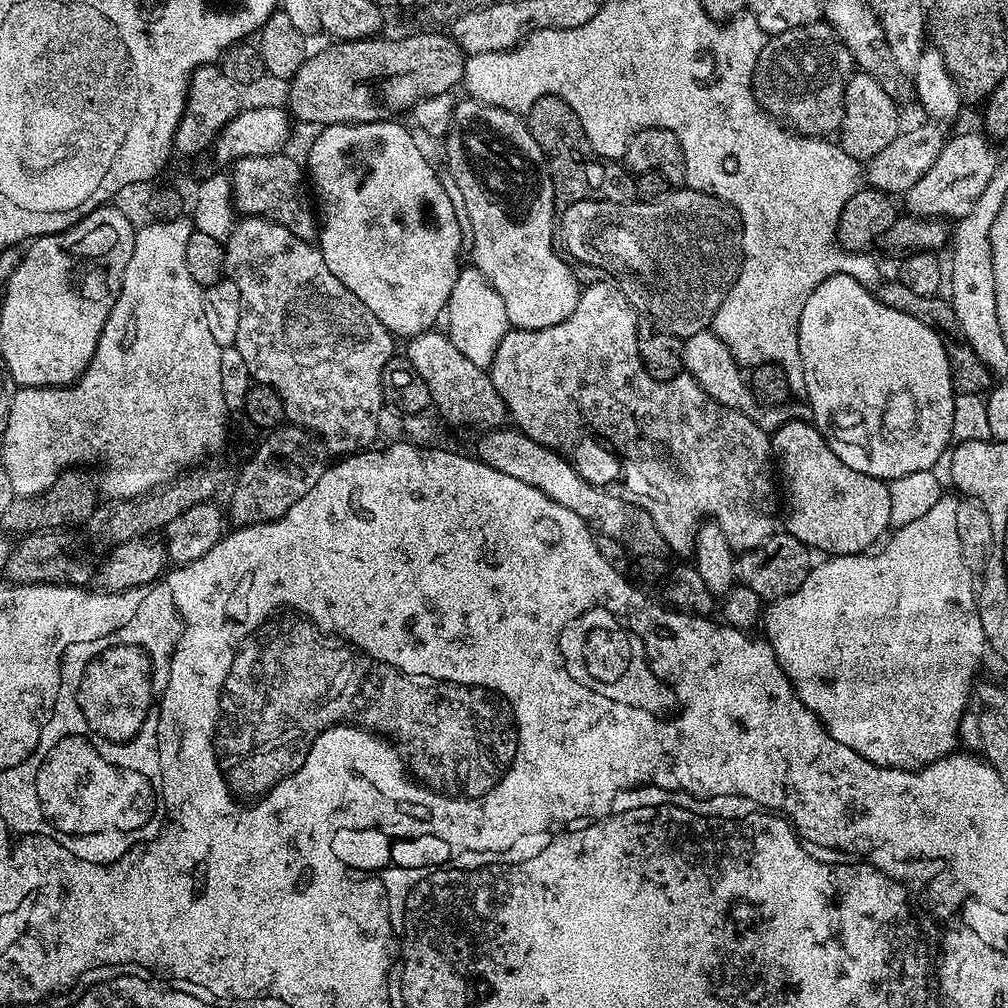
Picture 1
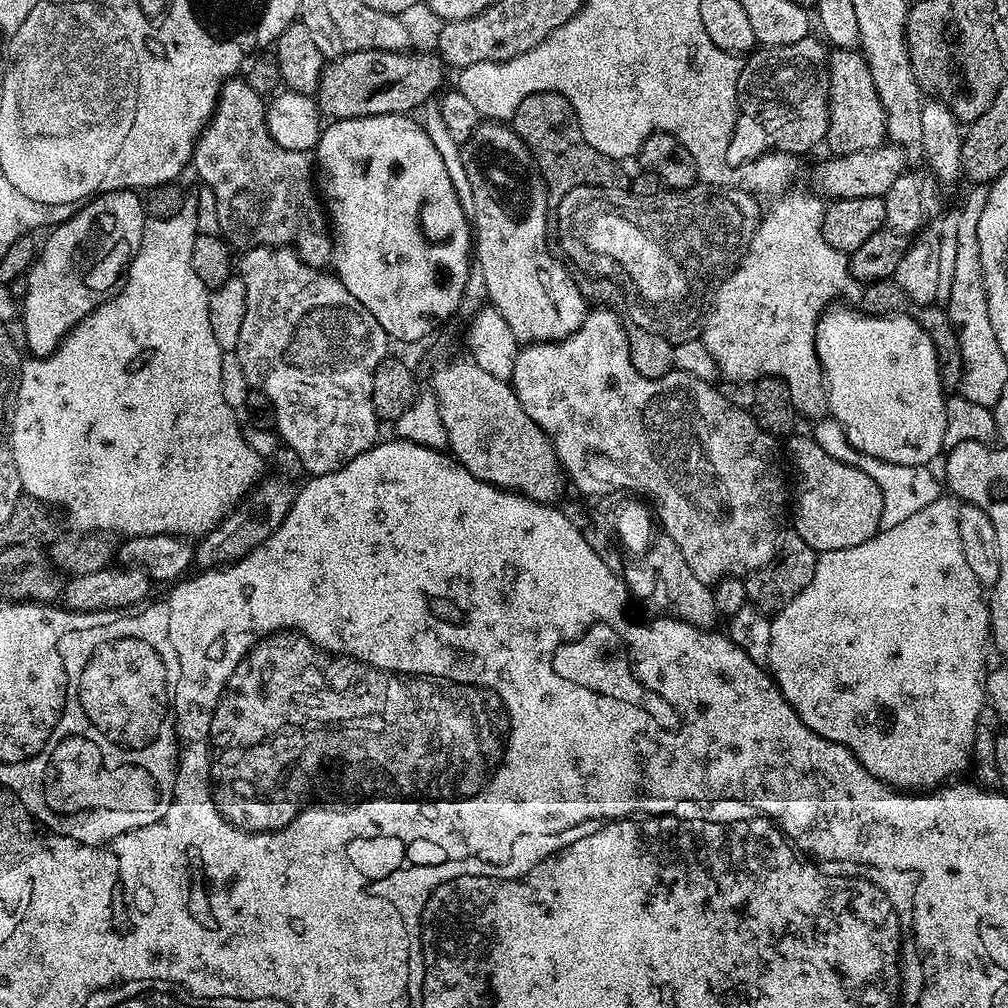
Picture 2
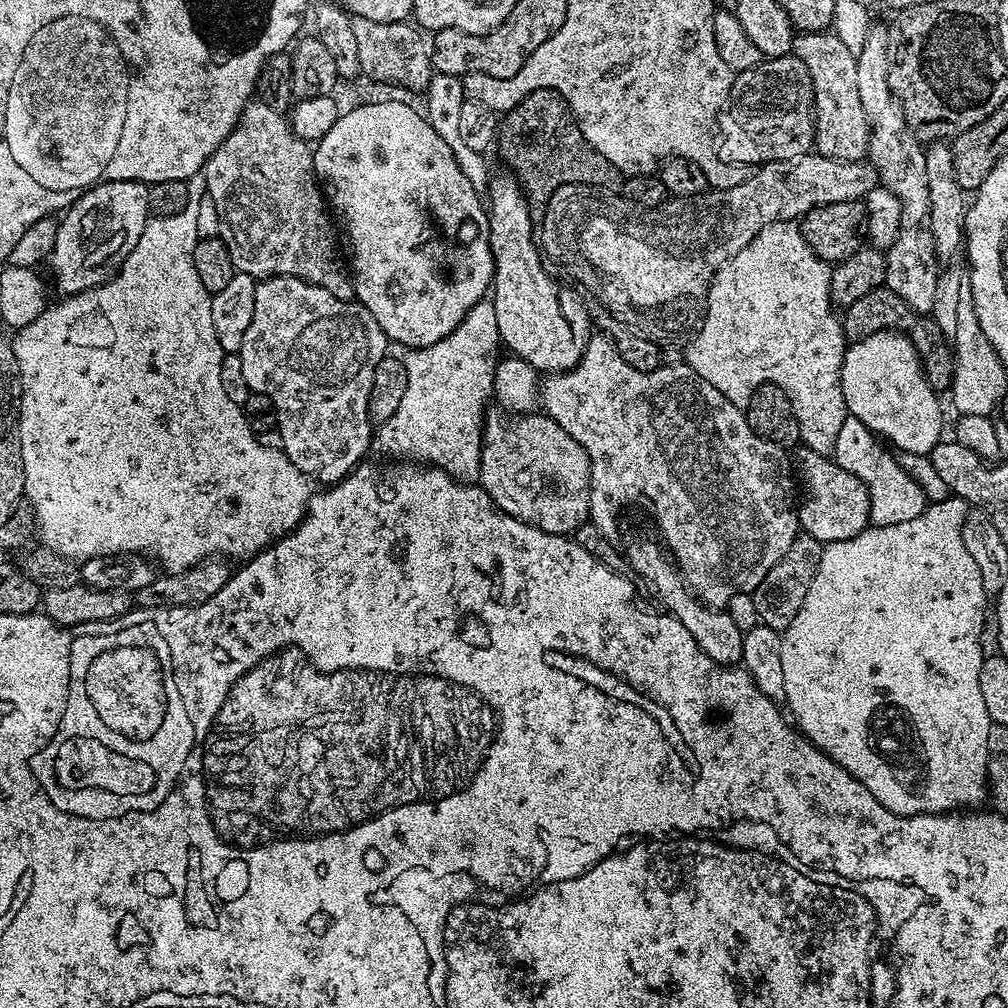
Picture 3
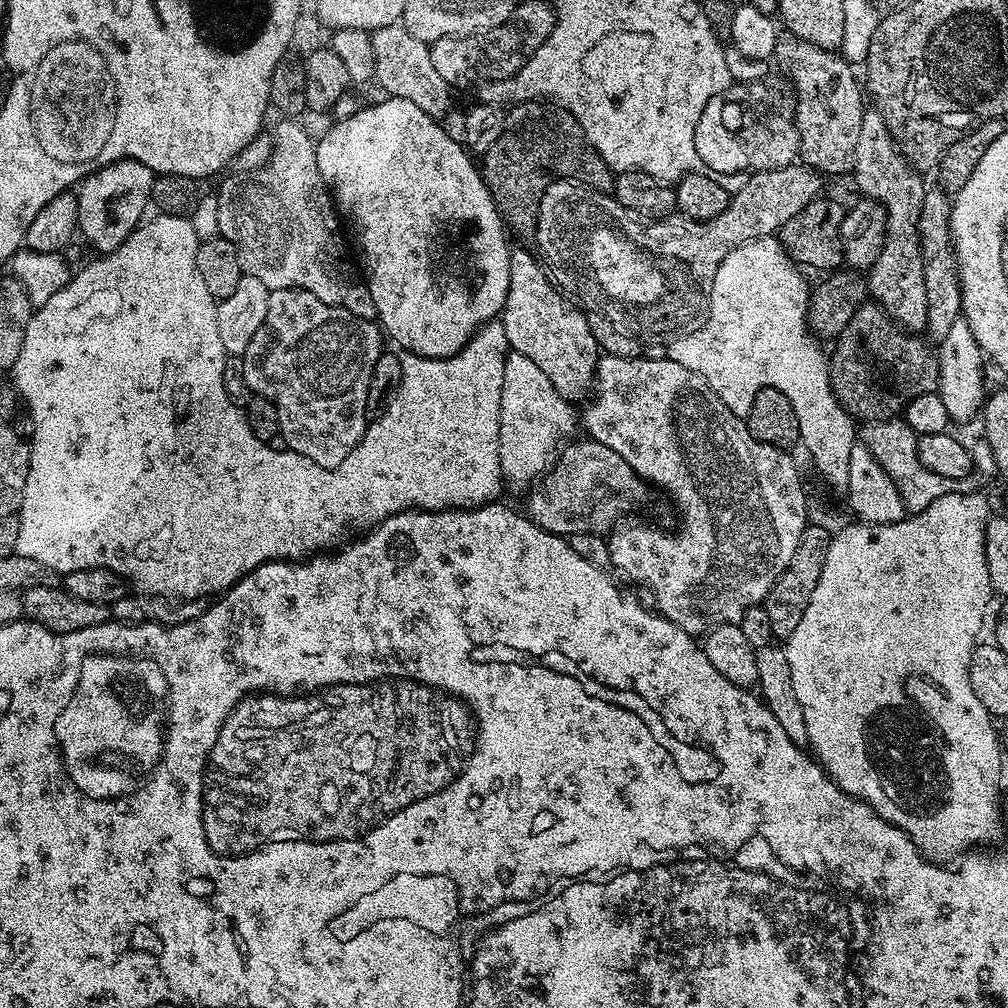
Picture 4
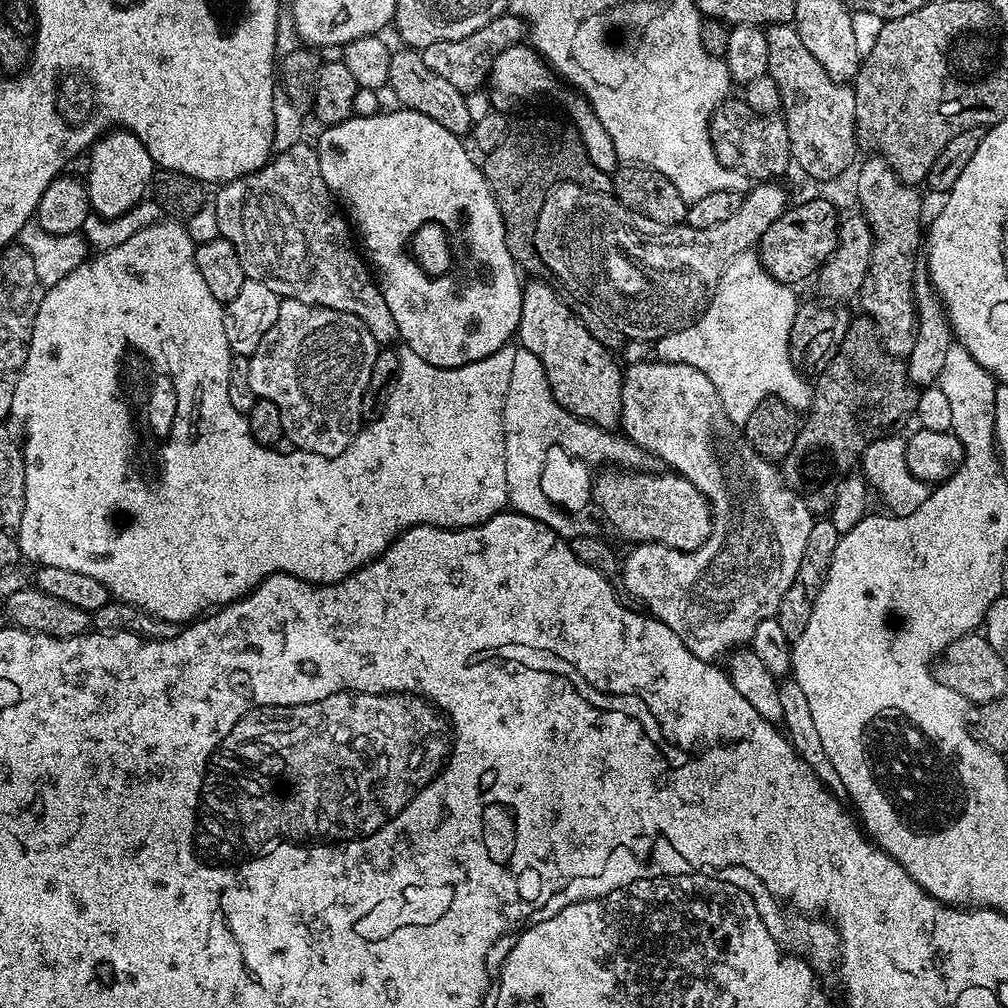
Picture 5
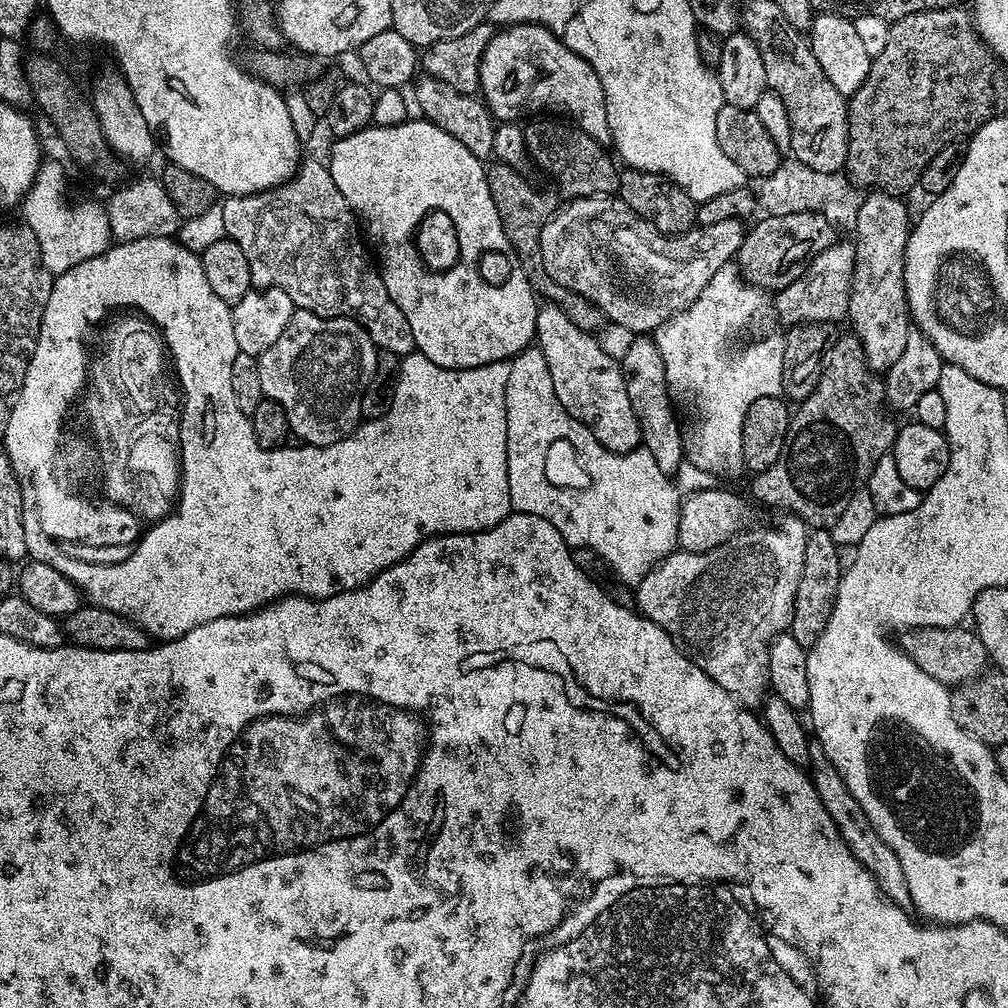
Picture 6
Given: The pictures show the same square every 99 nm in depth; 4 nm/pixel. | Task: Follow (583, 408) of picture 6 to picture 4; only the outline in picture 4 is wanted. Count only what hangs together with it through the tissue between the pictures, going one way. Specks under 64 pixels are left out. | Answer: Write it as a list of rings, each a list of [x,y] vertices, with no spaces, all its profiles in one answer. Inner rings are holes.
[[[516,247],[511,249],[510,290],[506,294],[502,313],[509,349],[518,354],[526,354],[526,358],[532,359],[545,372],[546,378],[550,378],[554,390],[558,390],[562,399],[576,402],[579,396],[587,397],[589,395],[596,378],[596,364],[602,355],[600,346],[596,342],[596,335],[592,332],[589,317],[584,317],[585,313],[553,283],[549,273],[542,267],[541,261],[535,255],[532,257],[524,249],[527,247]]]

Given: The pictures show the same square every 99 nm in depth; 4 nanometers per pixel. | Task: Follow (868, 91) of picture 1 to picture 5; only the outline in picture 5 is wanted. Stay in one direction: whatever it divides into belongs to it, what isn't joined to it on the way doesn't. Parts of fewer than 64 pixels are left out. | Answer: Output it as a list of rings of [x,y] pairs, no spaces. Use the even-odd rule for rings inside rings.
[[[773,23],[771,27],[767,29],[770,58],[766,74],[774,80],[780,91],[782,119],[788,126],[793,161],[798,166],[802,166],[802,170],[806,170],[806,174],[813,180],[834,178],[834,174],[842,174],[842,170],[853,167],[857,163],[855,91],[847,83],[830,78],[830,74],[822,70],[814,54],[810,54],[810,50],[802,46],[802,38],[798,38],[795,27],[791,23]]]

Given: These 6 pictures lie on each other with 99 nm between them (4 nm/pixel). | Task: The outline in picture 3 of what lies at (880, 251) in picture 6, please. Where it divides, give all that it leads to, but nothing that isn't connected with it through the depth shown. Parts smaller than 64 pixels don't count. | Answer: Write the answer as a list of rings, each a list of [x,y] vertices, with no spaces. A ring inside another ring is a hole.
[[[880,22],[873,23],[866,34],[866,42],[856,58],[858,66],[858,94],[862,97],[862,110],[866,110],[868,119],[868,155],[867,159],[874,166],[876,179],[902,206],[902,222],[894,242],[886,249],[886,278],[884,287],[894,290],[902,302],[917,314],[931,313],[934,298],[938,290],[940,272],[936,263],[936,243],[930,228],[930,182],[926,182],[926,148],[925,145],[912,133],[912,128],[902,114],[902,106],[898,98],[890,90],[888,81],[888,30]]]

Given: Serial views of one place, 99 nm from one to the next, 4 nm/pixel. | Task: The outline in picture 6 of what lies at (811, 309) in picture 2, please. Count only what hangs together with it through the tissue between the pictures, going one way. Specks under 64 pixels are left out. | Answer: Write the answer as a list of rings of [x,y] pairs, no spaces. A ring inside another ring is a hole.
[[[733,262],[714,273],[706,290],[698,294],[691,306],[681,308],[655,330],[654,339],[666,366],[669,389],[692,391],[696,395],[696,421],[692,424],[692,436],[690,432],[686,440],[686,460],[700,472],[741,471],[742,422],[746,422],[746,410],[758,398],[780,396],[784,391],[783,335],[764,336],[745,348],[732,345],[732,339],[746,331],[763,310],[764,296],[761,289],[744,279],[739,264]]]

